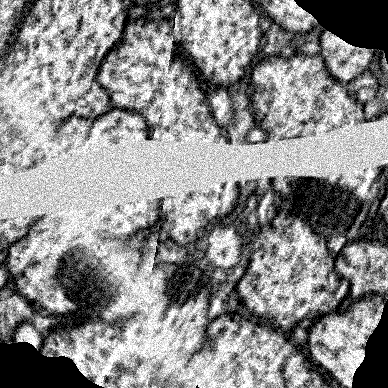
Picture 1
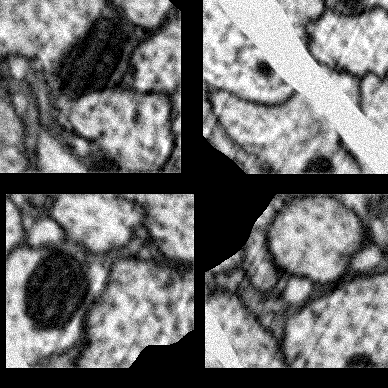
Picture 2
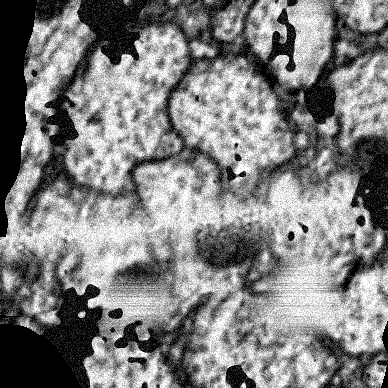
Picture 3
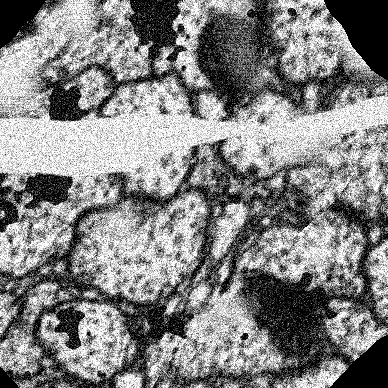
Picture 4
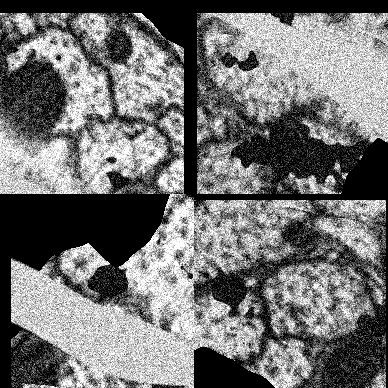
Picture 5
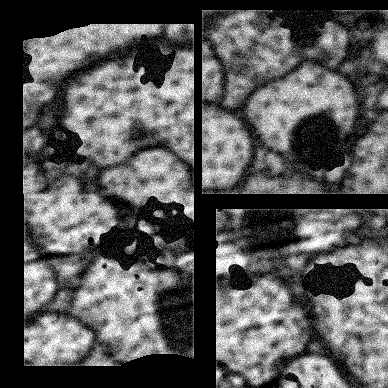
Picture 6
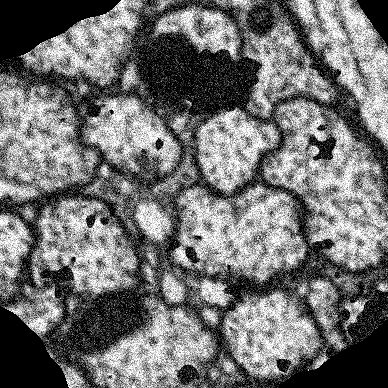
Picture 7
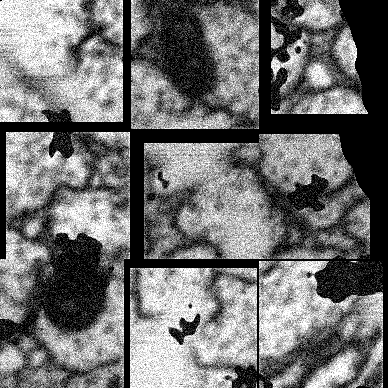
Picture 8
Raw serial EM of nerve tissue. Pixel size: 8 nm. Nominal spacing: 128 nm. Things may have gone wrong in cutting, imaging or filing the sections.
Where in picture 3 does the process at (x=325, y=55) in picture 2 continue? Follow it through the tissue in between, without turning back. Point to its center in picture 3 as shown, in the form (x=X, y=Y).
(x=185, y=191)

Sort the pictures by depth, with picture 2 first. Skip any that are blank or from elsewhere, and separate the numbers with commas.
2, 5, 4, 8, 7, 1, 6, 3

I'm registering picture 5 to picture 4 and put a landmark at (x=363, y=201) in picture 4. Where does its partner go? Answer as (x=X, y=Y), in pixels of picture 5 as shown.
(x=257, y=257)

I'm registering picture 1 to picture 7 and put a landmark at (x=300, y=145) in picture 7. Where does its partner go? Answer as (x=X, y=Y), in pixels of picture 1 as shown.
(x=56, y=98)

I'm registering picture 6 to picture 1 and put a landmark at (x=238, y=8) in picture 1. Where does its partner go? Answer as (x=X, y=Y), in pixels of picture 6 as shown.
(x=43, y=231)

